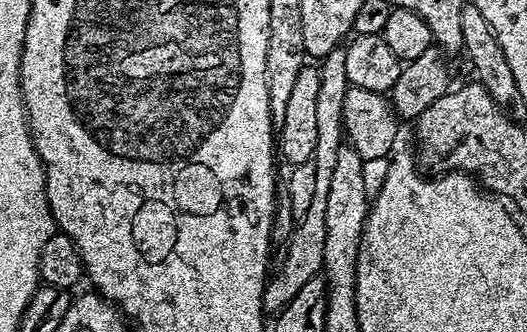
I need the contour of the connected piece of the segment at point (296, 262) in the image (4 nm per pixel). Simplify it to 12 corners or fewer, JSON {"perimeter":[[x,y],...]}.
{"perimeter":[[336,164],[316,166],[311,205],[269,277],[265,311],[277,313],[323,271],[326,209]]}

